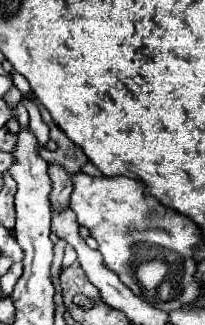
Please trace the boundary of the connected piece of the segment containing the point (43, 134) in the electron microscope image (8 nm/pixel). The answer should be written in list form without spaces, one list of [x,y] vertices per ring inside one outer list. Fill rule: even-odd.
[[[23,98],[21,103],[24,104],[29,113],[29,128],[36,136],[41,147],[44,147],[50,140],[49,127],[43,121],[39,108],[31,101]]]

